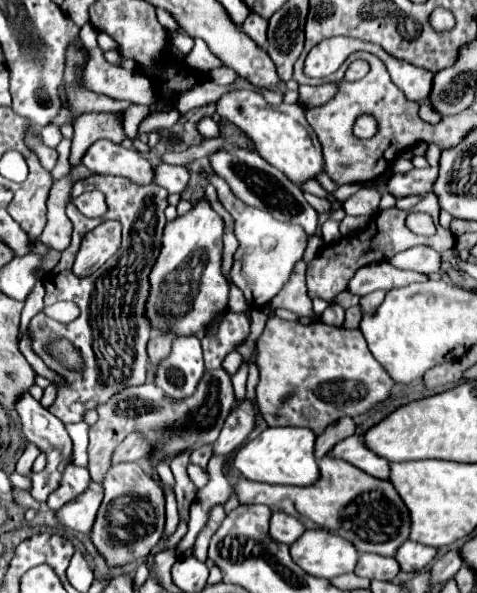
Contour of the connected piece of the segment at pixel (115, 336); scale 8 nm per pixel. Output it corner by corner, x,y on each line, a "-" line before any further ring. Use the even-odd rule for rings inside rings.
90,174
88,178
76,180
72,188
72,198
88,192
88,190
100,190
106,196
106,214
100,218
112,218
122,224
122,246
120,250
94,274
88,278
78,278
72,274
72,262
78,250
78,244
82,236
92,230
100,218
86,218
80,214
74,202
68,202
66,214
70,222
74,224
72,242
62,252
60,262
44,276
46,296
44,306
50,306
58,300
72,300
80,308
80,316
70,322
62,324
52,318
48,318
44,312
36,314
30,320
30,332
32,332
32,348
34,352
60,376
68,380
68,386
58,386
58,396
54,404
48,408
50,414
60,418
64,424
80,422
84,412
90,408
96,408
98,404
104,404
120,392
126,386
138,386
144,384
148,378
148,364
150,358
146,354
146,344
152,332
152,324
146,316
146,304
150,294
150,272
156,264
156,258
162,248
162,230
166,224
164,208
168,192
158,186
150,184
150,188
142,188
138,184
130,184
130,180
122,180
118,176
104,176
104,174
-
54,340
70,340
74,342
74,348
80,352
84,360
82,370
66,368
58,358
54,358
46,346

